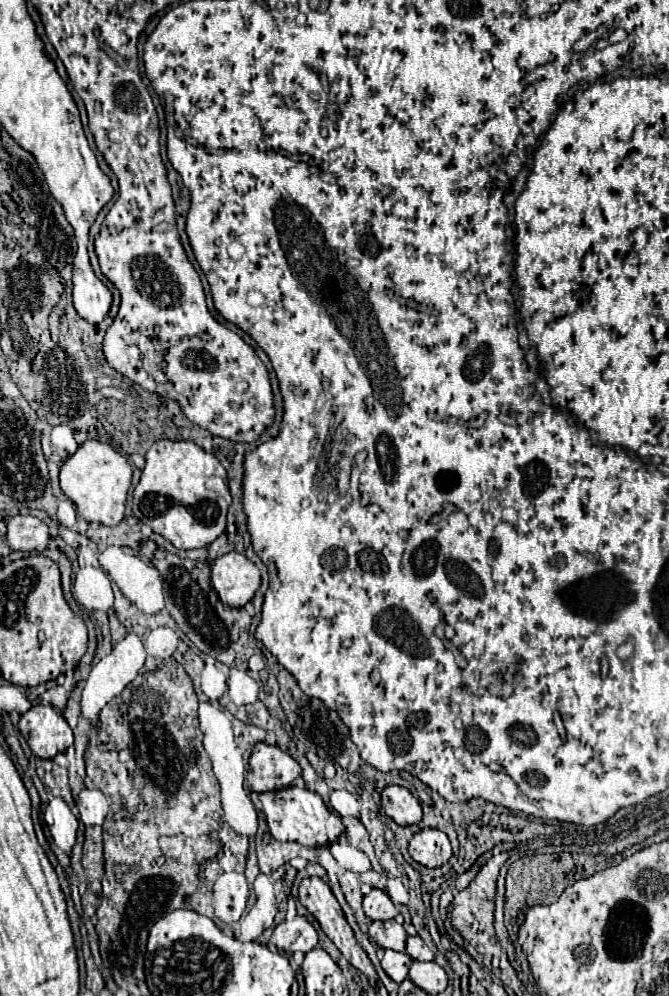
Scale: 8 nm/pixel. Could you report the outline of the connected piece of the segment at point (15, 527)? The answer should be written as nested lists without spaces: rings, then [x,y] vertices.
[[[17,514],[7,522],[7,544],[11,550],[25,550],[25,552],[41,552],[49,544],[49,526],[31,516],[31,514]]]

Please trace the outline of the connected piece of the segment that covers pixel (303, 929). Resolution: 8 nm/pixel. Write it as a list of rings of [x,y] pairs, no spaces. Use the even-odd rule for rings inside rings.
[[[295,916],[273,930],[271,946],[279,952],[309,952],[317,946],[317,932],[303,916]]]

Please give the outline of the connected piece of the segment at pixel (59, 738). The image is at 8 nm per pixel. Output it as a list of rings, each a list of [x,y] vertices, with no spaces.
[[[37,704],[25,712],[19,720],[19,730],[27,740],[29,748],[39,758],[55,758],[59,752],[65,752],[73,746],[73,732],[53,706]]]

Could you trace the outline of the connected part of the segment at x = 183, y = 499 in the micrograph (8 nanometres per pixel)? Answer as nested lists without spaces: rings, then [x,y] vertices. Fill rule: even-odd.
[[[157,440],[145,454],[145,468],[141,480],[133,490],[133,514],[153,528],[155,534],[161,534],[179,550],[203,548],[215,542],[225,530],[225,516],[231,504],[231,494],[227,486],[227,470],[217,460],[217,456],[205,452],[195,442],[189,440]]]

